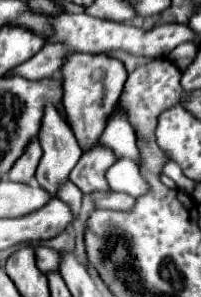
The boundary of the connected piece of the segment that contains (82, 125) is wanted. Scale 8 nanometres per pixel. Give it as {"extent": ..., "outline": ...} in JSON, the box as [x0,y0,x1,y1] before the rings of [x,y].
{"extent":[61,51,129,151],"outline":[[[73,51],[61,69],[61,77],[63,77],[63,89],[65,89],[63,105],[67,111],[67,121],[75,133],[81,149],[87,151],[99,141],[99,137],[105,129],[105,121],[107,121],[109,113],[115,109],[129,75],[125,71],[125,65],[115,57]]]}

